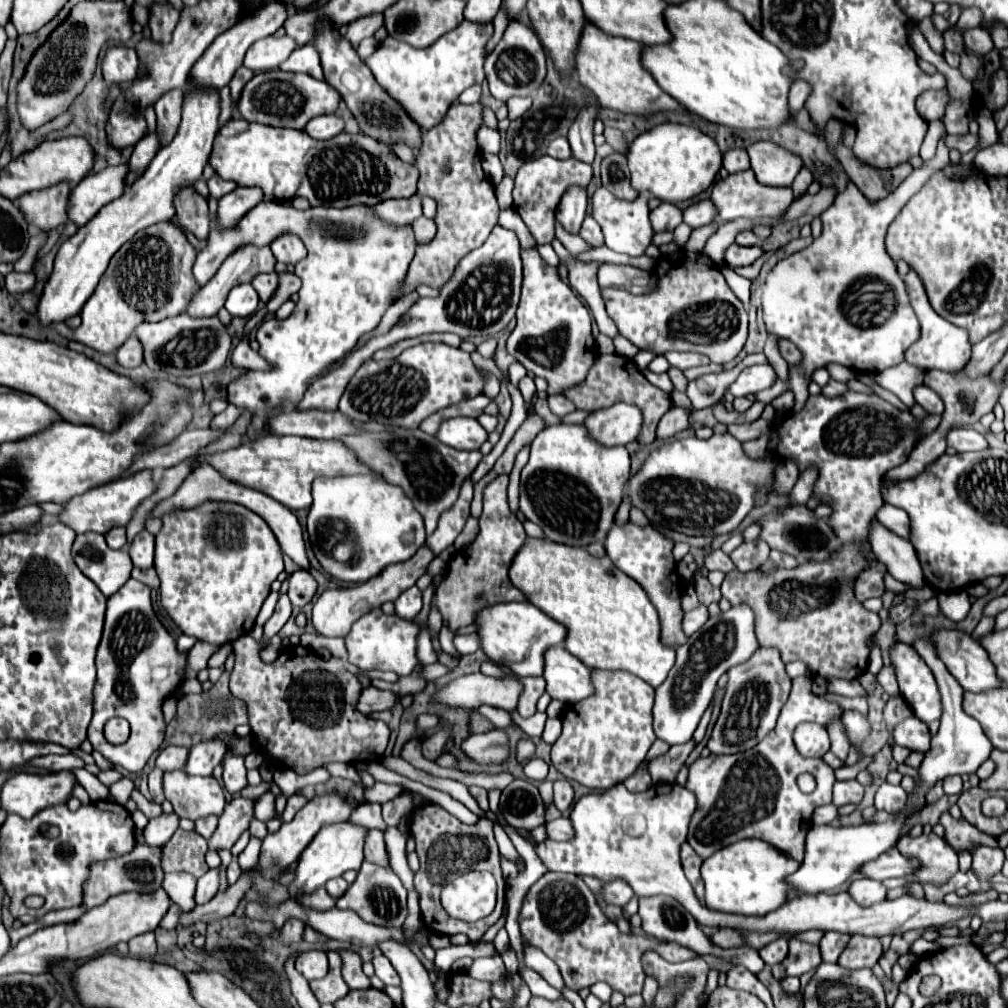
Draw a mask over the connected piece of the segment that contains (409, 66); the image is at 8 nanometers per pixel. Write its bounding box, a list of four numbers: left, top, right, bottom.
[371,21,493,131]

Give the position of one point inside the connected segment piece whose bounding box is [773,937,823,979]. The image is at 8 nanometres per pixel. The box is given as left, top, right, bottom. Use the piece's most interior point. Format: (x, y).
(803, 957)

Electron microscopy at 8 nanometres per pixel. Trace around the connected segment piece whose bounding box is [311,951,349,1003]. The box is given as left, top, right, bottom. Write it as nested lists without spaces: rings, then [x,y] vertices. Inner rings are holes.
[[[329,951],[329,973],[327,977],[319,979],[319,981],[311,981],[311,989],[315,993],[315,997],[319,999],[319,1003],[335,1003],[337,999],[345,997],[349,987],[343,981],[341,975],[341,955],[337,951]]]

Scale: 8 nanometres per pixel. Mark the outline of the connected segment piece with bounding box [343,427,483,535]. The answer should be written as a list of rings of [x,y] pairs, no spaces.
[[[397,427],[393,431],[367,431],[363,437],[343,437],[345,445],[351,445],[371,469],[379,469],[391,485],[403,489],[403,493],[413,501],[413,507],[421,513],[425,521],[425,531],[431,535],[439,523],[443,511],[451,509],[459,499],[461,485],[473,473],[473,469],[483,459],[481,451],[459,451],[435,441],[419,429]]]

